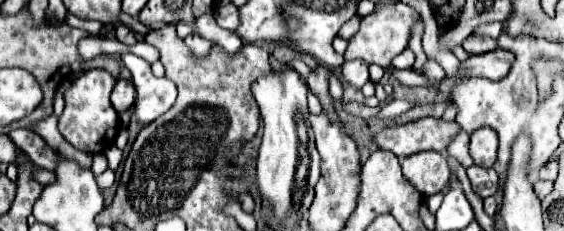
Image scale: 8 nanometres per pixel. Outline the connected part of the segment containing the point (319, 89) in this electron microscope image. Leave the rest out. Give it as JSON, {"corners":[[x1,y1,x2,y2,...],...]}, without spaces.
{"corners":[[318,66,318,68,310,70,310,74,308,74,308,78,306,78,306,84,308,84,308,88,320,98,324,112,328,112,328,116,330,116,332,120,338,120,338,116,336,116,336,112,334,112,334,106,332,106,332,98,330,98,330,94,328,94,328,74,330,74,328,68]]}

